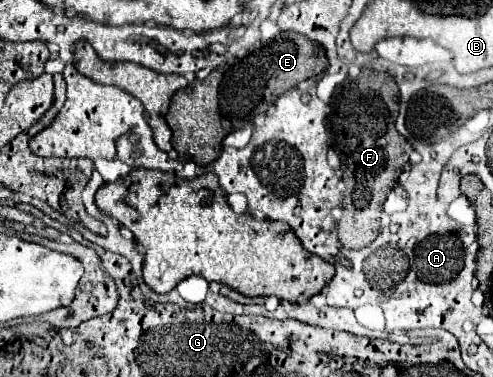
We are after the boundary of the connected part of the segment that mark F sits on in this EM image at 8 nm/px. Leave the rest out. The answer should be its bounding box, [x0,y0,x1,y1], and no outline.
[328,68,412,248]

